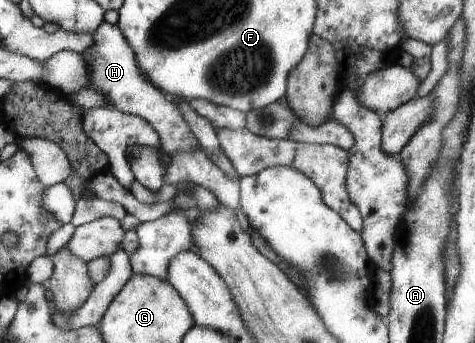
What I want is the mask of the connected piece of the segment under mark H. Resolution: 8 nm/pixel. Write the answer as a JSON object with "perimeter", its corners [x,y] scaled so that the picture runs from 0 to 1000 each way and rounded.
{"perimeter":[[[219,64],[198,96],[198,134],[189,146],[187,160],[177,160],[185,181],[185,204],[189,204],[189,254],[215,274],[223,274],[223,292],[234,315],[244,315],[253,327],[265,332],[282,332],[303,344],[333,397],[337,397],[337,420],[341,440],[366,455],[375,437],[425,440],[417,437],[423,426],[408,391],[396,373],[396,356],[387,350],[379,315],[371,309],[371,297],[354,280],[345,280],[341,265],[326,257],[312,233],[299,227],[291,192],[286,192],[286,157],[269,131],[265,105],[257,99],[257,87],[248,85],[246,70],[227,70]]]}

